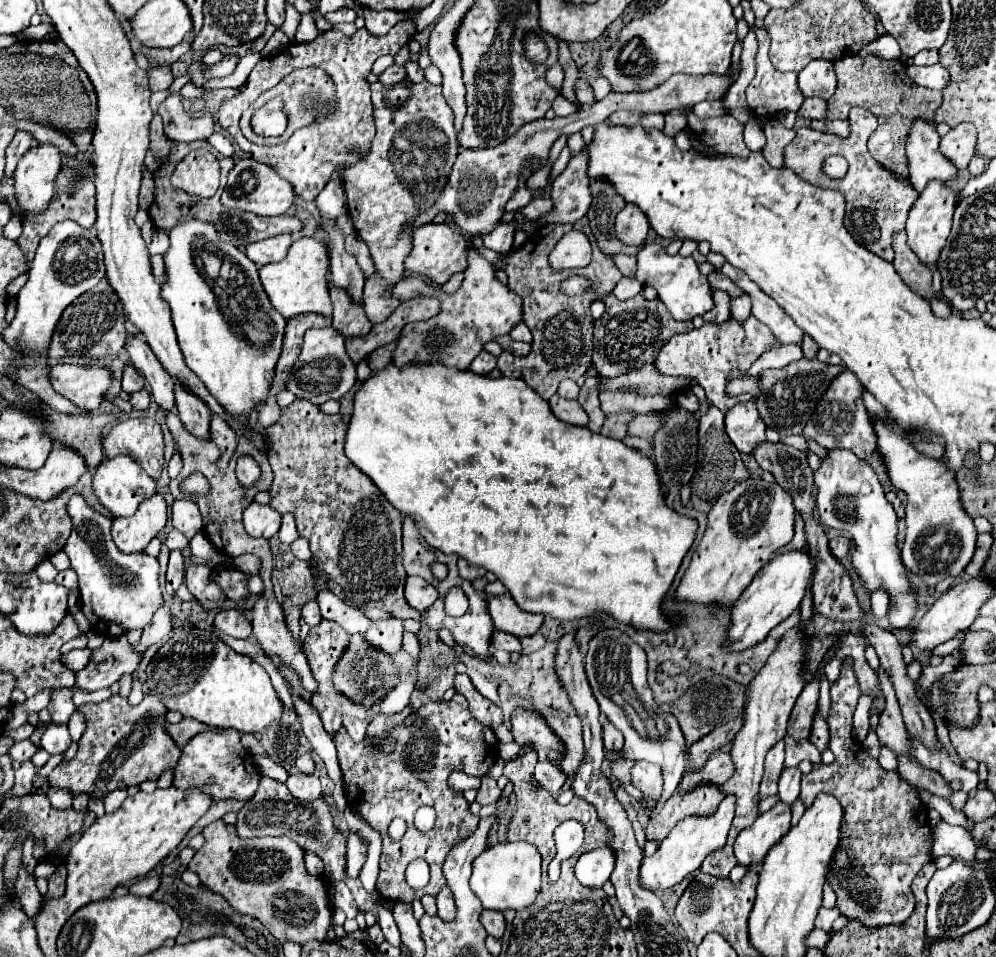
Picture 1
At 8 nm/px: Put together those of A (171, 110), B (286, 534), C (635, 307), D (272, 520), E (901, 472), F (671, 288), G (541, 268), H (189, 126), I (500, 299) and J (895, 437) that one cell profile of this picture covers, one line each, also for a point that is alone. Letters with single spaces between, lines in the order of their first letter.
A H
B
C
D
E J
F
G
I

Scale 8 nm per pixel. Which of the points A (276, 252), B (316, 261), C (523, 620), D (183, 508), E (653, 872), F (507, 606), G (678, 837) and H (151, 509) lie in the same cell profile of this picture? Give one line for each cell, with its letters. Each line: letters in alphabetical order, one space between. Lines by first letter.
A
B
C F
D
E G
H

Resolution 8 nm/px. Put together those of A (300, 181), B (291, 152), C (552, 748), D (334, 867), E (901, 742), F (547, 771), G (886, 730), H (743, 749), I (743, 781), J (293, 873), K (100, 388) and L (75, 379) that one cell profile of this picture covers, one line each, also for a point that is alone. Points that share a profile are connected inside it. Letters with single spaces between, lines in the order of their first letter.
A B
C
D
E G
F
H I
J
K L

